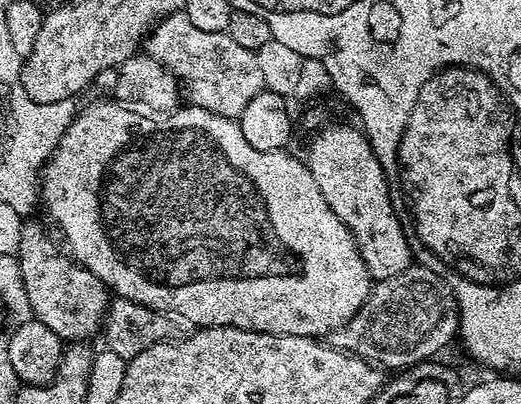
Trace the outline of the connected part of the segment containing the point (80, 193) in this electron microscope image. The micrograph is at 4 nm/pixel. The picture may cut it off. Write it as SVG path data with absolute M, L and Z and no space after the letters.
M102 96L95 102L82 105L39 175L40 205L45 205L50 220L61 229L60 237L63 242L65 237L64 245L68 253L77 259L80 266L95 272L95 276L99 276L99 280L103 280L106 288L116 297L135 300L137 304L168 312L178 319L186 318L187 321L194 322L192 325L197 328L234 326L264 334L294 334L304 338L317 338L330 335L334 330L346 326L367 300L371 279L367 264L363 264L363 256L359 256L359 248L351 232L347 232L343 220L339 220L339 216L335 216L335 212L327 208L327 200L323 200L323 192L319 192L319 184L315 184L315 176L311 176L308 165L285 150L259 152L259 148L251 148L251 144L247 144L243 136L240 121L232 117L205 110L205 118L205 134L197 134L197 174L181 174L181 158L173 158L173 150L181 150L181 140L189 140L189 132L173 134L173 138L169 138L173 142L159 142L159 146L141 160L117 158L117 166L109 166L109 144L129 144L131 116L125 110L109 106L109 102Z

